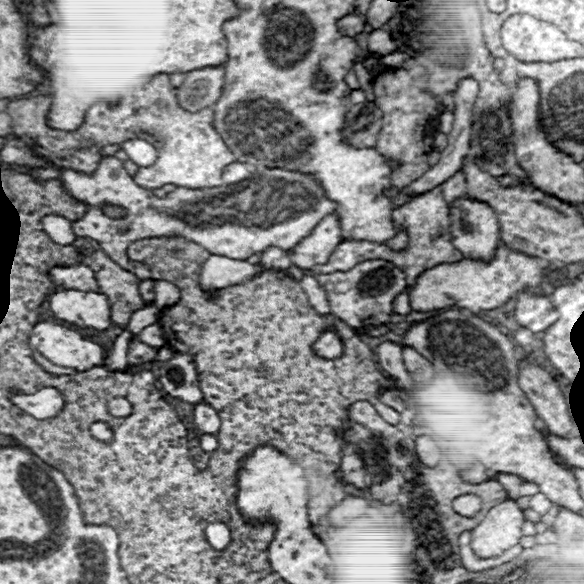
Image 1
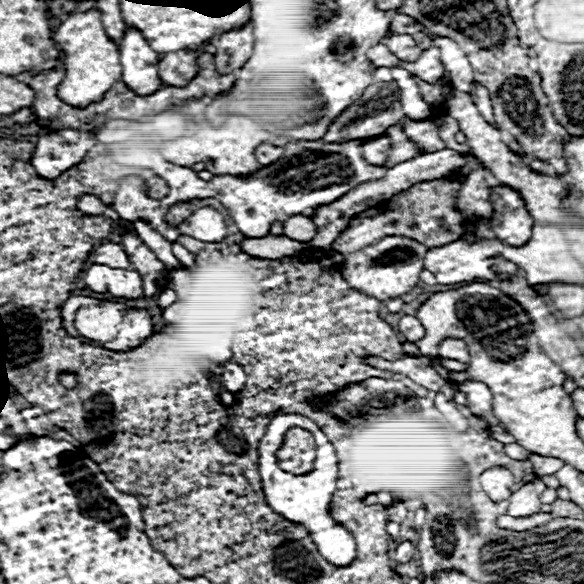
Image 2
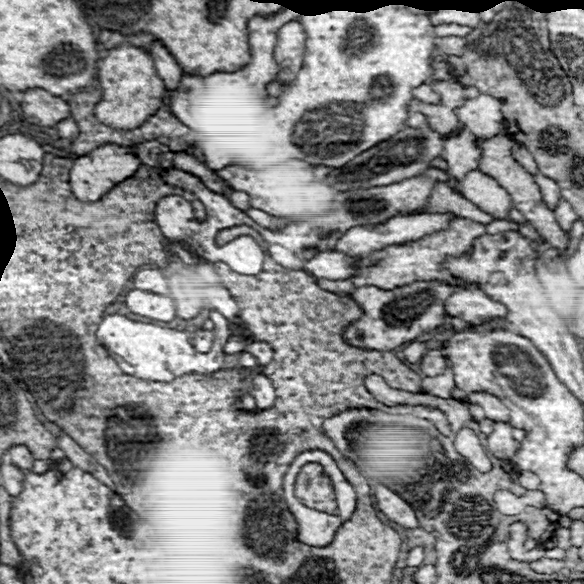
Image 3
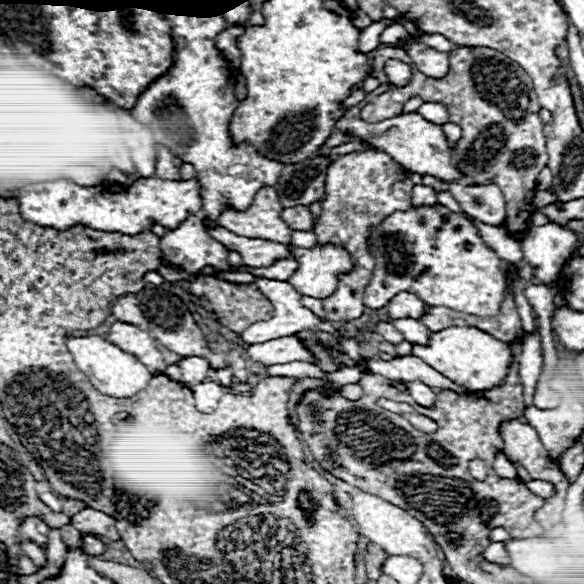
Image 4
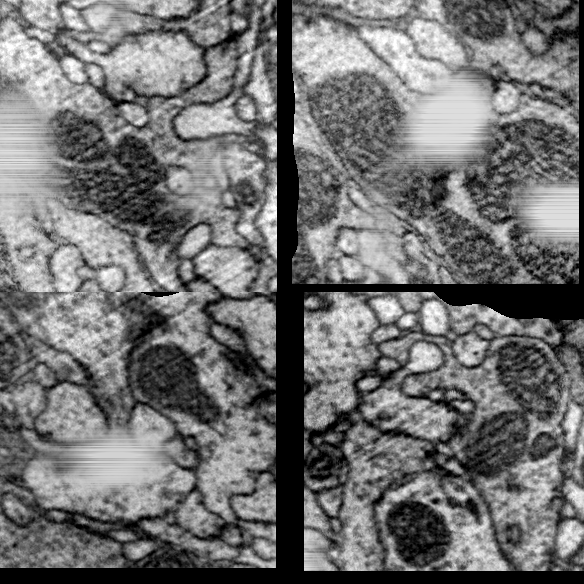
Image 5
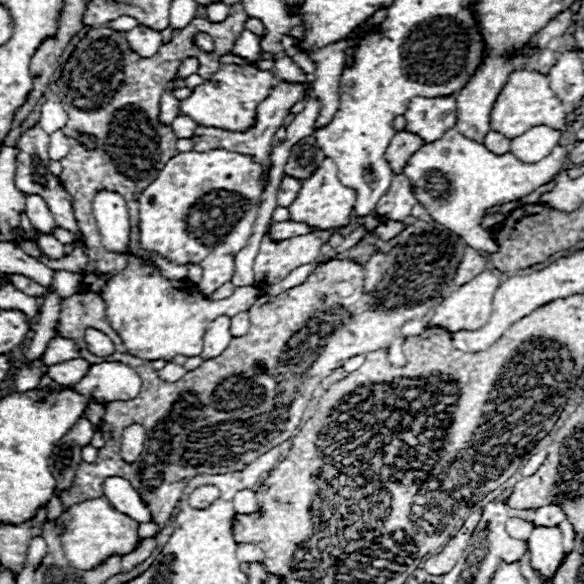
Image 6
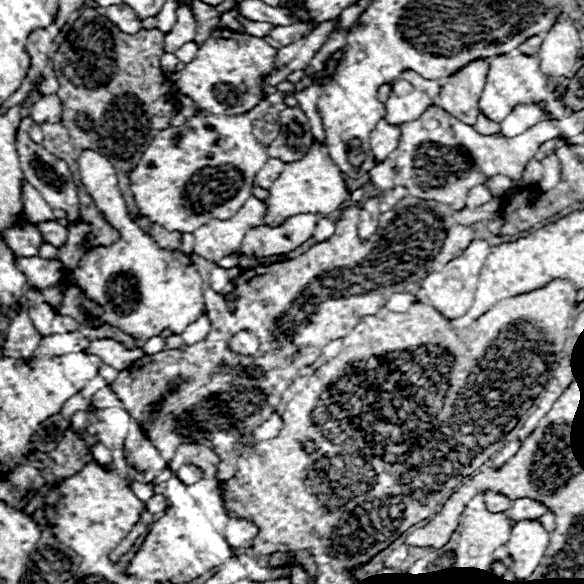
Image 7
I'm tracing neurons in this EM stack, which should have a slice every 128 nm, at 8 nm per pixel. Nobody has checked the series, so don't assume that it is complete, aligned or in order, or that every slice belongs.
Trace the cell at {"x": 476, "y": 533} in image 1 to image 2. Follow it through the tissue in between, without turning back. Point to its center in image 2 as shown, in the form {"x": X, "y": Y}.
{"x": 526, "y": 501}

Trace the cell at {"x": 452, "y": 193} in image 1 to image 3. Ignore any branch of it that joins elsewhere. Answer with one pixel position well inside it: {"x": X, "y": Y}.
{"x": 504, "y": 265}

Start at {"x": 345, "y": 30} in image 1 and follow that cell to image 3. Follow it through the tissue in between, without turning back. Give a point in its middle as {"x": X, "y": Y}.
{"x": 455, "y": 46}

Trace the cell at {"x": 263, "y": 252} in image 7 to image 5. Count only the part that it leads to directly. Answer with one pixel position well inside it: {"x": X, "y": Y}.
{"x": 376, "y": 459}

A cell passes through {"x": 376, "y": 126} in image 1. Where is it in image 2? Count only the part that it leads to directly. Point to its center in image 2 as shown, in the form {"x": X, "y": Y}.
{"x": 380, "y": 106}

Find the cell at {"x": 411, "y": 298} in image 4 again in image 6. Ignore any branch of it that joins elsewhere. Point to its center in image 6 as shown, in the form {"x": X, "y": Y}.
{"x": 213, "y": 267}

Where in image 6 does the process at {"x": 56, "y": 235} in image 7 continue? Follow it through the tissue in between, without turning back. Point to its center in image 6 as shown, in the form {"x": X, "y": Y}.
{"x": 54, "y": 250}

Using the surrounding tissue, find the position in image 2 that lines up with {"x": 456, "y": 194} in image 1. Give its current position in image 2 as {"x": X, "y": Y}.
{"x": 484, "y": 166}

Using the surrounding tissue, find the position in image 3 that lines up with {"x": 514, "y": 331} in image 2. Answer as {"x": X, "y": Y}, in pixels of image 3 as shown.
{"x": 544, "y": 378}

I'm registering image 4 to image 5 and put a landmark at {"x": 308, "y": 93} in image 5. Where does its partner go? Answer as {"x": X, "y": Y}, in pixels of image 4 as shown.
{"x": 7, "y": 401}

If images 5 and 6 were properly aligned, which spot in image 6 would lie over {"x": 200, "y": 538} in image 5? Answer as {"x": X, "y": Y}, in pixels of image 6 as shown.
{"x": 397, "y": 220}

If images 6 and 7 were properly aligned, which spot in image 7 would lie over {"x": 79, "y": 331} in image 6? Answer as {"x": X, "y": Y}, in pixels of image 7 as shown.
{"x": 66, "y": 304}

